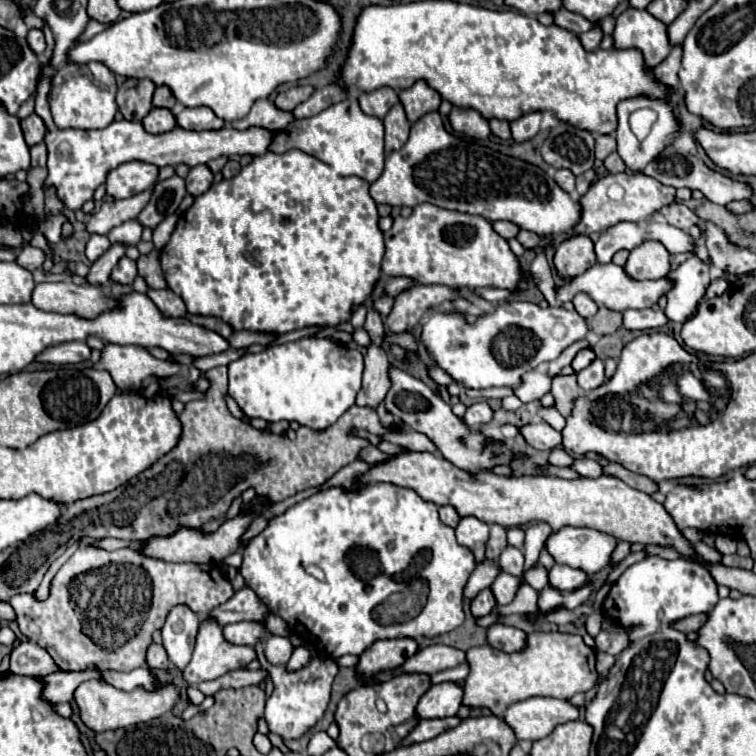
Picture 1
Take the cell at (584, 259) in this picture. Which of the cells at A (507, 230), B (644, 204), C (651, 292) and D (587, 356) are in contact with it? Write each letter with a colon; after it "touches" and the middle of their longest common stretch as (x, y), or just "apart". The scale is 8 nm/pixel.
A: apart
B: touches (573, 235)
C: touches (582, 273)
D: apart

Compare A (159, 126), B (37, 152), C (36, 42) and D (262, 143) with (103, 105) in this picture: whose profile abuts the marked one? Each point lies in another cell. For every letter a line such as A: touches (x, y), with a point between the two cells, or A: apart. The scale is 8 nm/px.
A: apart
B: apart
C: apart
D: touches (86, 129)

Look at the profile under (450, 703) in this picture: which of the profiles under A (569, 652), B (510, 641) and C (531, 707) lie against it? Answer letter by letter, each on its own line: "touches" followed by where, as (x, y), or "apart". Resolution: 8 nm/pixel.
A: touches (463, 694)
B: apart
C: apart

